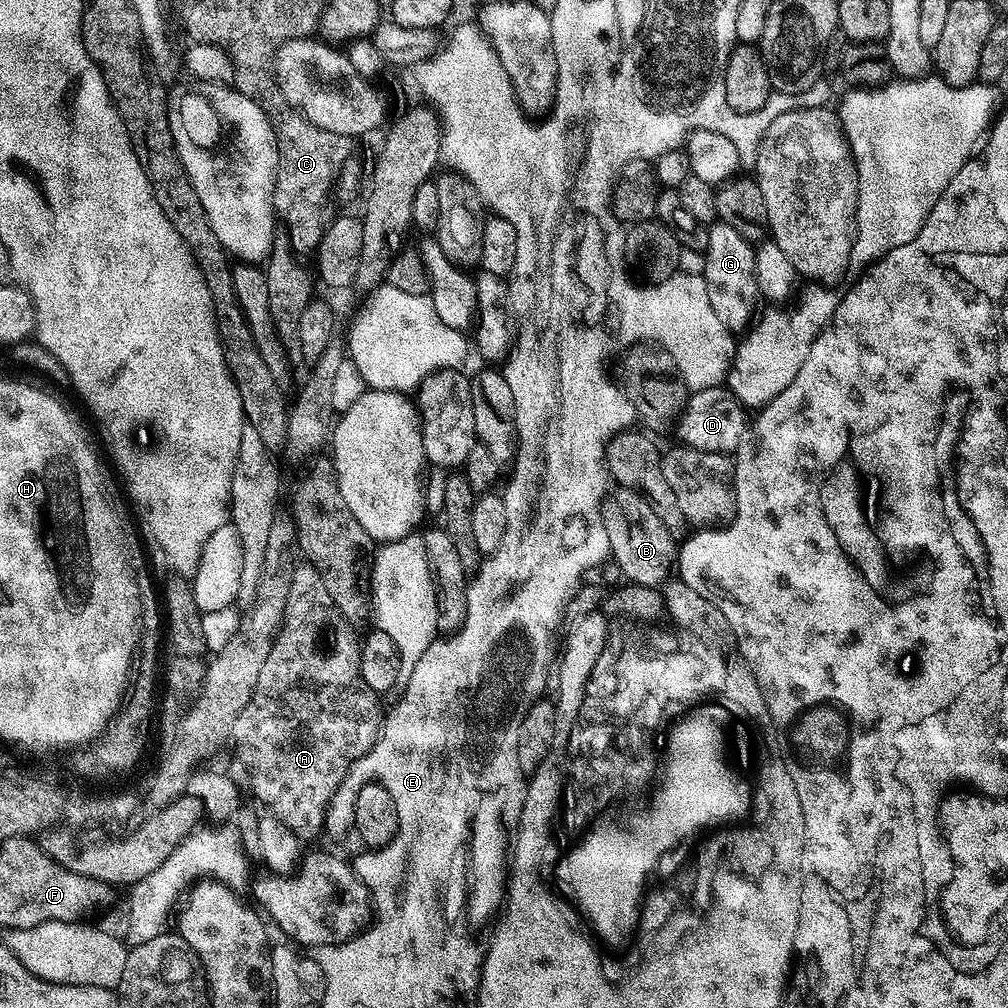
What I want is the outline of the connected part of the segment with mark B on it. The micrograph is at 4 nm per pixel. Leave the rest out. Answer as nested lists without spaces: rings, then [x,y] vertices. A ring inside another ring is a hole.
[[[617,487],[604,497],[600,513],[606,526],[608,551],[611,559],[616,559],[623,579],[641,589],[659,589],[677,567],[678,540],[666,530],[662,518],[654,514],[648,499],[630,488]]]

